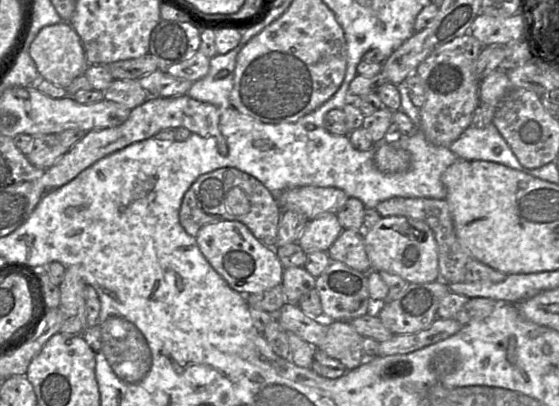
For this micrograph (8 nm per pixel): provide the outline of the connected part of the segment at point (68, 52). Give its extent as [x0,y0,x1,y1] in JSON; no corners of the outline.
[29,21,88,89]

